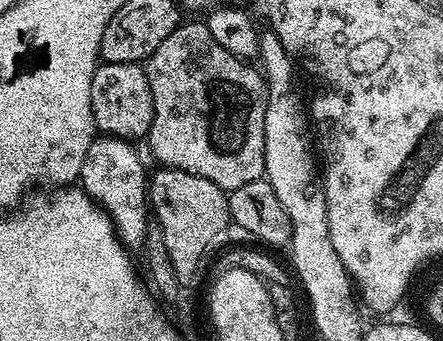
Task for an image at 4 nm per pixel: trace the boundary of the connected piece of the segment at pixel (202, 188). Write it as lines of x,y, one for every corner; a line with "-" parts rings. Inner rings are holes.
162,167
158,172
151,174
148,179
148,203
152,208
152,215
163,230
164,244
167,246
168,255
172,259
172,266
176,271
178,282
187,285
198,275
202,267
202,258
210,251
210,246
217,241
225,229
226,223
231,222
230,201
227,192
221,191
212,181
204,177
196,177
192,173
177,171
171,167

